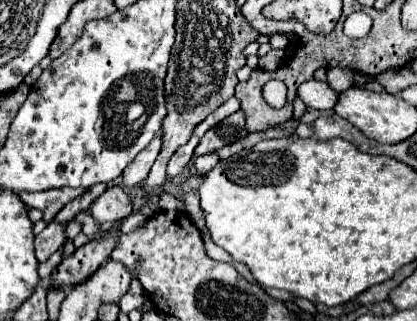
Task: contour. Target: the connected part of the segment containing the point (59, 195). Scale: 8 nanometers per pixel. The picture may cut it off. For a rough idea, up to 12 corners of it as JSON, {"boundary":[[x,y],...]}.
{"boundary":[[49,189],[19,193],[29,207],[43,211],[47,223],[85,189]]}

